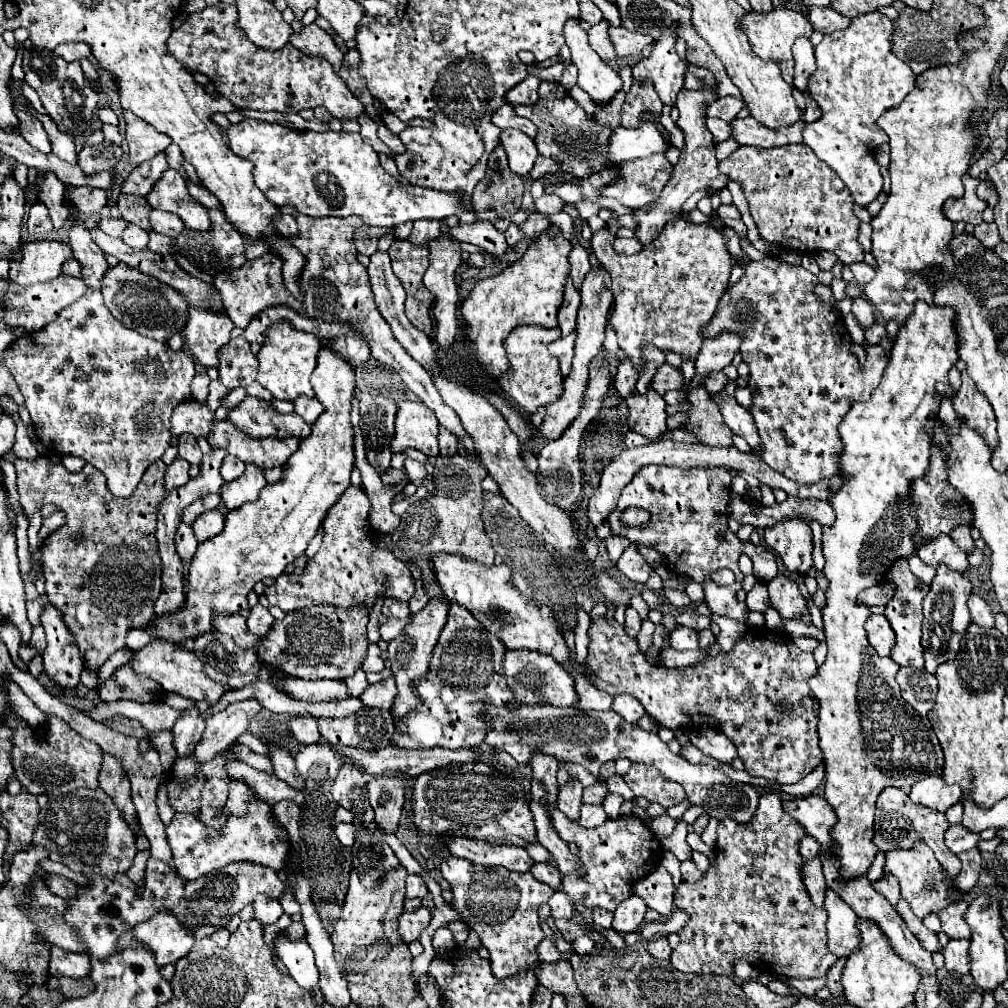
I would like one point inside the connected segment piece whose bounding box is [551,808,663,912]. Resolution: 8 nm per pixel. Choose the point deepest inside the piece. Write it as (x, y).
(615, 855)

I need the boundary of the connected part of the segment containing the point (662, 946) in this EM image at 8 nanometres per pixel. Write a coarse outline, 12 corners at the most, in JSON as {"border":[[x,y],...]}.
{"border":[[667,938],[649,942],[647,952],[653,958],[669,960],[671,946]]}

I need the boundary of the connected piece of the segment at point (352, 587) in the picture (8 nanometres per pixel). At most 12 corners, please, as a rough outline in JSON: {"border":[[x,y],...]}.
{"border":[[349,486],[323,520],[305,572],[263,594],[295,612],[315,604],[407,602],[405,562],[377,546],[371,504]]}

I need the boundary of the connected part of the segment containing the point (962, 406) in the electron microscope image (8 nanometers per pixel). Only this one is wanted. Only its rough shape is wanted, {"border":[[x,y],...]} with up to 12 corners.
{"border":[[967,372],[953,398],[957,416],[987,446],[999,444],[997,422],[985,394]]}

